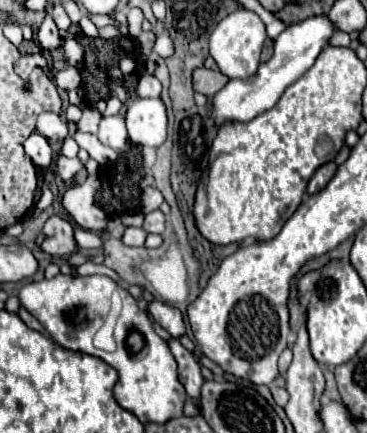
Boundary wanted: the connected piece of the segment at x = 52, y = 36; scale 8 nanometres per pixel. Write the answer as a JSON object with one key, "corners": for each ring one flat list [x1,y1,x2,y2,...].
{"corners":[[50,16,44,18,40,30,38,30,38,44,42,50,48,50,48,52,54,52,54,50,60,50,64,54,64,40,62,36,58,34,58,28,54,24,54,20]]}

